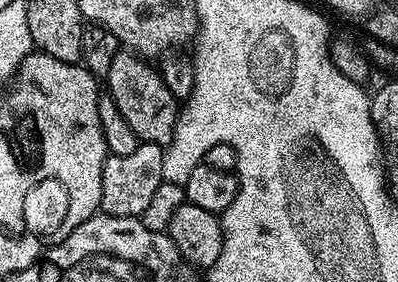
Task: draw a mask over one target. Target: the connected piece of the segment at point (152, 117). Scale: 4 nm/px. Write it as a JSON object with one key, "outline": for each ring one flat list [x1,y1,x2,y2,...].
{"outline":[[121,48,118,49,115,60,111,60,111,72,107,76,107,82,108,97,115,100,123,120,127,120,131,132,135,132,138,140,162,148,168,146,177,127,179,102,161,78,158,67,150,64,141,55]]}

